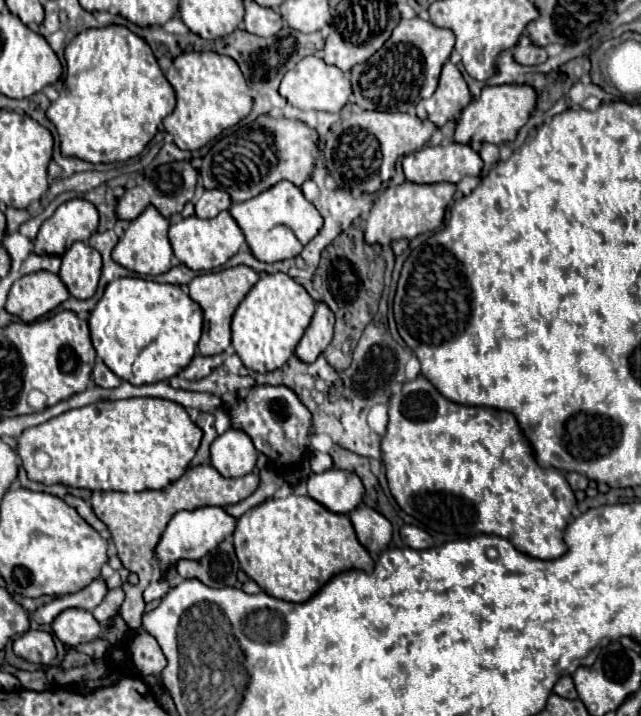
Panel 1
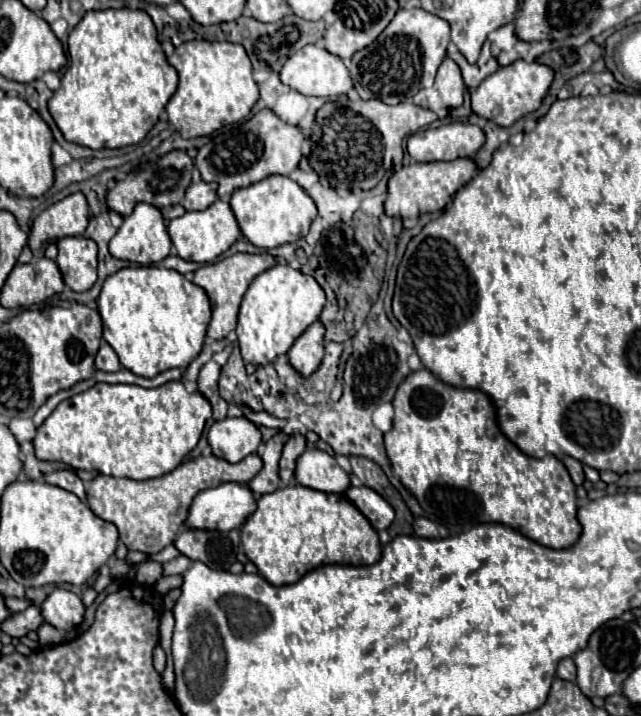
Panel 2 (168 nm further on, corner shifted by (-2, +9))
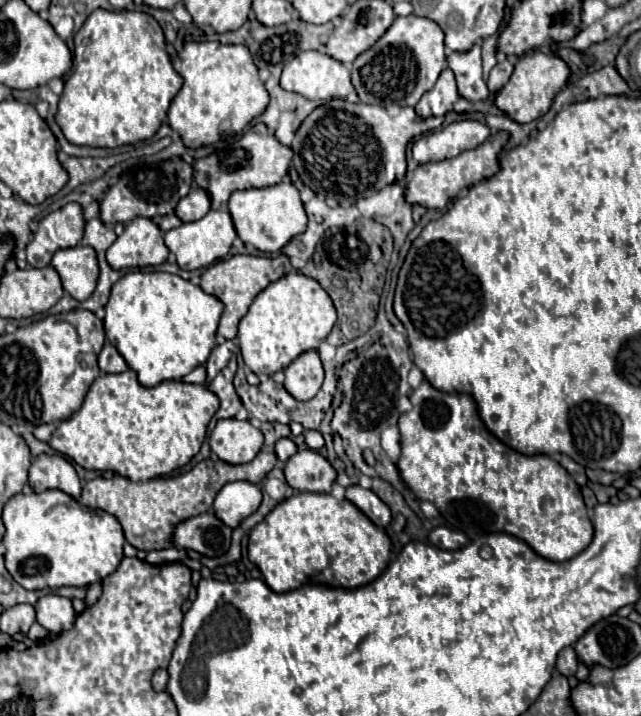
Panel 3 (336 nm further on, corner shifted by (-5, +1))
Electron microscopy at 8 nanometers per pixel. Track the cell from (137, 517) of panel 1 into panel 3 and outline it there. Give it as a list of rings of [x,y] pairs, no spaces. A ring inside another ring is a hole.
[[[261,451],[251,463],[245,465],[229,465],[223,461],[201,461],[191,471],[175,475],[175,477],[159,477],[143,483],[133,483],[125,477],[97,477],[85,483],[81,493],[81,503],[89,509],[103,509],[109,515],[117,517],[123,527],[125,539],[139,551],[155,551],[155,549],[171,549],[175,527],[191,517],[207,513],[217,491],[231,481],[249,481],[261,483],[267,473],[275,467],[275,453]]]

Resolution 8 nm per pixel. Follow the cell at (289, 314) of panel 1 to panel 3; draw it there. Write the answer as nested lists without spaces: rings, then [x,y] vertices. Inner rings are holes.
[[[297,271],[269,283],[251,303],[247,315],[239,323],[239,349],[245,365],[255,375],[273,375],[285,369],[297,355],[317,349],[331,333],[337,313],[327,291],[311,277]]]

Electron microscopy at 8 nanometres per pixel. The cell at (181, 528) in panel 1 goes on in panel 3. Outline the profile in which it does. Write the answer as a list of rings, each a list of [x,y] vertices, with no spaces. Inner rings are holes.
[[[227,483],[213,501],[213,513],[227,527],[237,529],[243,519],[255,513],[261,505],[261,489],[253,483]]]

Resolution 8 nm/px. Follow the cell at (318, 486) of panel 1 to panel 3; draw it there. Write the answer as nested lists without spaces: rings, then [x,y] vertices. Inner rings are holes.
[[[299,451],[285,463],[287,483],[295,491],[313,491],[313,493],[331,493],[333,483],[337,481],[335,467],[317,451]]]

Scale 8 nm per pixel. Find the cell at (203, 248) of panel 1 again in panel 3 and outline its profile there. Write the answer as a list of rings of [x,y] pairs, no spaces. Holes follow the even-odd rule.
[[[227,207],[223,209],[211,209],[203,219],[199,221],[191,221],[191,223],[183,223],[177,229],[171,229],[165,233],[165,245],[169,247],[169,251],[175,255],[177,265],[185,271],[193,271],[193,269],[201,269],[201,267],[209,267],[211,263],[223,259],[233,241],[237,237],[237,231],[233,227],[233,219],[231,213],[227,211]]]

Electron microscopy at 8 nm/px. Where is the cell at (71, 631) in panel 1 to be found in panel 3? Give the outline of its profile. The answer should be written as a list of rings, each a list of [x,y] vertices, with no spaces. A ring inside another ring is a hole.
[[[45,595],[37,601],[37,621],[49,631],[49,633],[63,633],[73,629],[75,625],[75,609],[71,599],[59,597],[59,595]]]

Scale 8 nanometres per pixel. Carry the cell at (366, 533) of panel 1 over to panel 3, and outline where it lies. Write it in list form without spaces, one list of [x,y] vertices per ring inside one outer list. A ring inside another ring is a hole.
[[[359,485],[347,487],[345,495],[355,507],[359,507],[377,527],[385,527],[391,521],[391,511],[389,507],[371,491],[371,489],[361,489]]]

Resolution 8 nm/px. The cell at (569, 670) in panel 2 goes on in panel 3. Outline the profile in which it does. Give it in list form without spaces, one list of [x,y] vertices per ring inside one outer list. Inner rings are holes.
[[[567,647],[565,651],[561,651],[557,659],[557,671],[565,677],[573,677],[577,673],[577,657],[575,657],[573,647]]]

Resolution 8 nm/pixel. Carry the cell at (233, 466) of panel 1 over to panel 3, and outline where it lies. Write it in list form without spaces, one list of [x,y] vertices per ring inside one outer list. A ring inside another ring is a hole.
[[[221,419],[217,421],[211,437],[211,451],[225,463],[243,465],[249,463],[263,447],[263,433],[249,421]]]

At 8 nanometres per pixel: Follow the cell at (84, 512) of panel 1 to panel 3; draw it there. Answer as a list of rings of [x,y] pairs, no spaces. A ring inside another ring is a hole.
[[[39,455],[37,459],[33,459],[29,469],[29,485],[37,493],[47,489],[61,489],[75,499],[81,497],[81,481],[73,465],[61,455]]]

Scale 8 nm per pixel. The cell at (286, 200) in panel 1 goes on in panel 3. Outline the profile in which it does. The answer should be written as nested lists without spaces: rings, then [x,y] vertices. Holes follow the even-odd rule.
[[[281,181],[277,185],[263,187],[263,189],[235,191],[229,199],[229,211],[239,239],[263,253],[283,251],[283,247],[291,239],[305,233],[305,227],[307,227],[305,207],[301,203],[297,187],[291,181]]]

